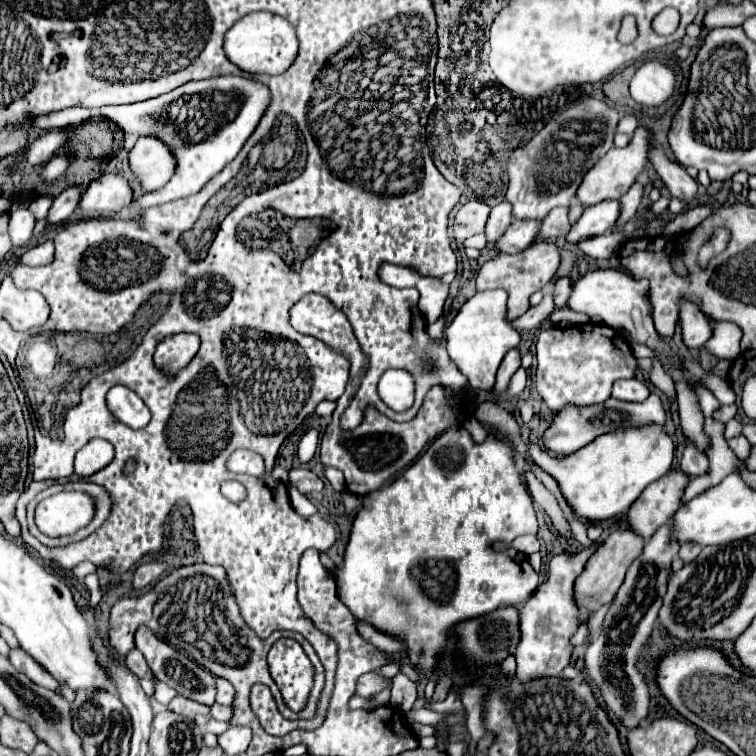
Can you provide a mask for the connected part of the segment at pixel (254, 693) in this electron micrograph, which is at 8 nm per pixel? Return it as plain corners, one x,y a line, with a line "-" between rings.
264,684
254,685
250,693
250,702
252,702
252,710
258,714
262,728
272,734
272,736
286,736
292,730
316,730
322,726
326,712
318,710
318,716
314,720
298,720
298,722
290,722
286,720
276,702
269,687

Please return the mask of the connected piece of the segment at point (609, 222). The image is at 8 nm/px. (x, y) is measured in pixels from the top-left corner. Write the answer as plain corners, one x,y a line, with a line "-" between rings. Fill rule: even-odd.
606,200
606,202
584,208
582,216
572,224
570,232
566,234
566,242
578,244
580,240
600,236
600,234
612,230
618,214
620,214
618,200

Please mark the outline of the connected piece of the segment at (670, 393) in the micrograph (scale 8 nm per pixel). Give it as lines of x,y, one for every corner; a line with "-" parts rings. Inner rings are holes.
654,362
654,370
652,370
652,374
650,374
650,380
652,380
654,386
658,386
658,388
666,394
666,398
668,398
670,402
676,402
674,382
672,382
672,378
662,370
662,366
660,366
658,362

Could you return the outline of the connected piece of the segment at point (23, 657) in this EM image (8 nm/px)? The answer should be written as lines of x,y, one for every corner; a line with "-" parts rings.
10,650
10,662
18,672
26,674
34,684
48,690
58,690
58,682
54,682
54,678
50,678
50,674
46,674
46,670
42,670
42,666
38,666
24,650

